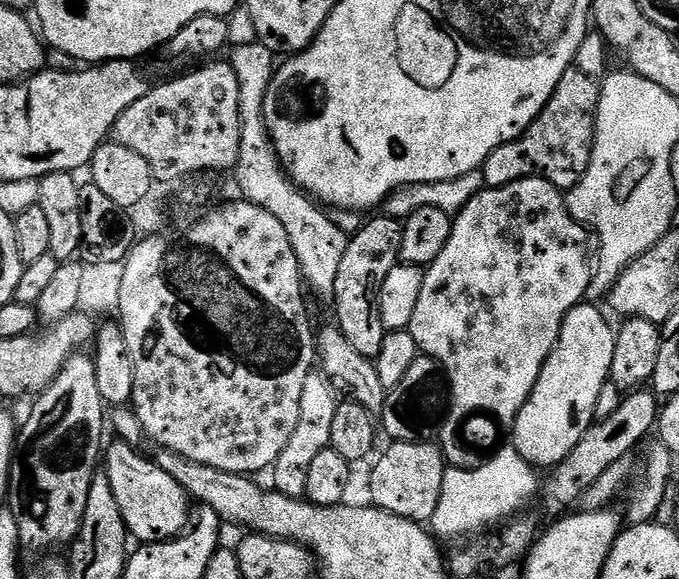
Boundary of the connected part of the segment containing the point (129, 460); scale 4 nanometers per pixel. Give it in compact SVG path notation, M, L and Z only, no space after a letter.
M112 442L109 448L107 445L102 456L102 470L108 476L110 490L114 492L114 499L118 502L118 510L122 510L122 518L128 527L128 535L133 541L140 540L136 542L141 545L160 544L164 540L175 540L190 524L189 494L186 490L182 490L182 486L178 486L178 482L174 482L174 478L170 478L170 474L166 474L157 466L155 459L148 457L147 460L146 457L139 456L140 454L137 449L128 444Z

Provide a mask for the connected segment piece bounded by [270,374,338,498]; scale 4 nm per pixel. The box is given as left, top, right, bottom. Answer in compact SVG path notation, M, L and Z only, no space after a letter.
M313 374L306 378L306 386L302 386L302 406L298 426L294 426L294 438L290 438L290 442L286 442L286 450L282 450L282 454L278 454L278 458L270 469L271 487L275 491L297 498L304 496L306 473L310 471L316 455L322 454L322 450L330 447L330 429L334 423L334 410L338 403L336 396L337 393L323 376Z

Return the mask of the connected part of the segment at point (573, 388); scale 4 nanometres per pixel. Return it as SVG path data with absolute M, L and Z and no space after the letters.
M592 302L575 304L566 314L562 322L562 330L558 334L558 342L554 350L546 358L542 366L542 374L516 419L516 425L510 430L511 447L518 450L518 454L525 462L537 470L555 469L578 446L578 442L589 428L592 427L595 416L595 403L598 402L599 391L604 383L610 380L610 362L614 362L614 342L616 334L613 325L608 325L608 320L595 308Z

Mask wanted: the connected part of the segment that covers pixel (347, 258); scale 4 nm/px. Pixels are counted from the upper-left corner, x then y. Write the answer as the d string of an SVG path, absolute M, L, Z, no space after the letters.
M383 214L377 216L377 220L372 220L369 224L367 221L360 231L349 239L346 254L342 254L342 262L338 265L338 280L334 286L337 320L335 323L346 338L346 342L350 342L350 346L354 346L354 350L358 350L358 354L369 358L375 358L378 350L382 350L385 334L382 318L378 314L378 302L375 300L378 291L377 282L384 280L386 274L390 274L390 270L394 270L394 266L400 260L400 243L402 242L401 221L391 220L389 216Z

